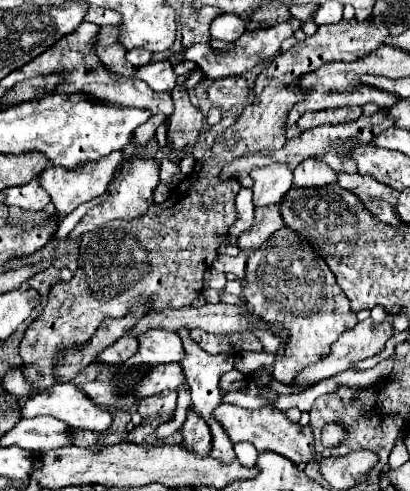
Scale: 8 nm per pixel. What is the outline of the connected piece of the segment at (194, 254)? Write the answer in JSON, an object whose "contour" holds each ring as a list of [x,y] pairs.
{"contour":[[[382,17],[366,21],[342,19],[336,25],[320,25],[312,37],[298,41],[258,75],[254,85],[256,103],[244,107],[240,119],[216,139],[214,147],[208,149],[200,161],[196,161],[194,173],[176,185],[164,203],[154,203],[142,217],[132,221],[110,221],[82,235],[74,279],[52,287],[48,305],[28,327],[20,343],[24,373],[28,373],[28,381],[36,385],[34,393],[56,383],[52,369],[58,351],[88,341],[104,319],[124,317],[136,301],[152,301],[152,309],[162,311],[168,307],[188,307],[192,299],[200,295],[202,275],[206,267],[212,265],[216,249],[228,237],[228,225],[232,225],[238,215],[234,197],[240,191],[240,183],[218,181],[222,167],[244,153],[284,147],[288,113],[298,101],[304,101],[306,95],[298,85],[300,77],[316,71],[328,61],[356,61],[364,57],[364,53],[380,47],[388,34]]]}

